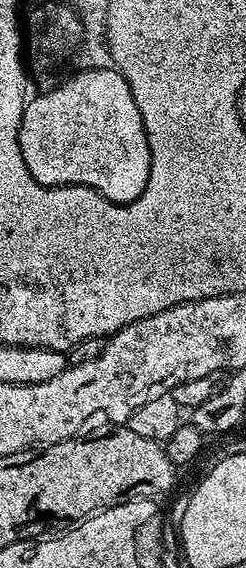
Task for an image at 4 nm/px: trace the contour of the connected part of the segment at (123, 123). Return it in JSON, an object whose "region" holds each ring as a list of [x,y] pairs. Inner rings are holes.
{"region":[[[85,70],[83,72],[70,74],[65,80],[55,85],[50,93],[45,93],[42,99],[35,101],[23,123],[23,133],[18,133],[18,145],[21,149],[23,161],[39,185],[49,186],[51,188],[60,188],[64,185],[85,186],[94,190],[100,197],[106,198],[115,204],[127,205],[135,202],[143,193],[148,185],[149,171],[151,170],[151,149],[148,147],[148,139],[145,135],[143,120],[140,112],[137,110],[136,100],[133,99],[132,91],[127,91],[125,83],[119,79],[118,73],[113,71]]]}

